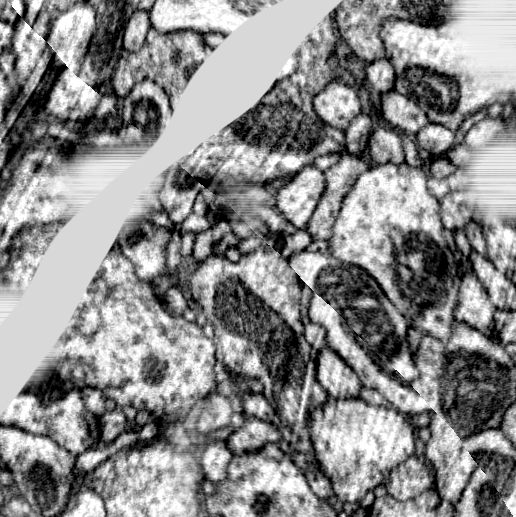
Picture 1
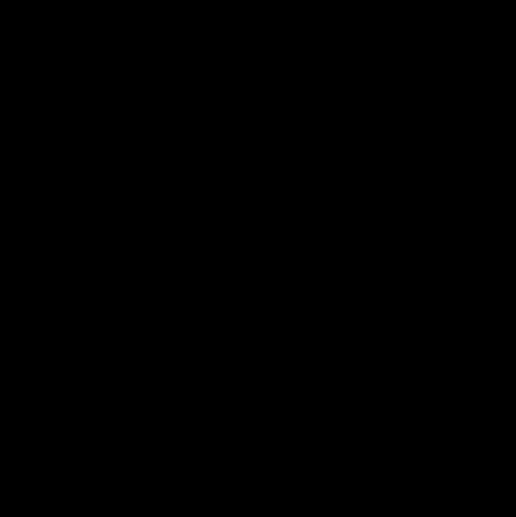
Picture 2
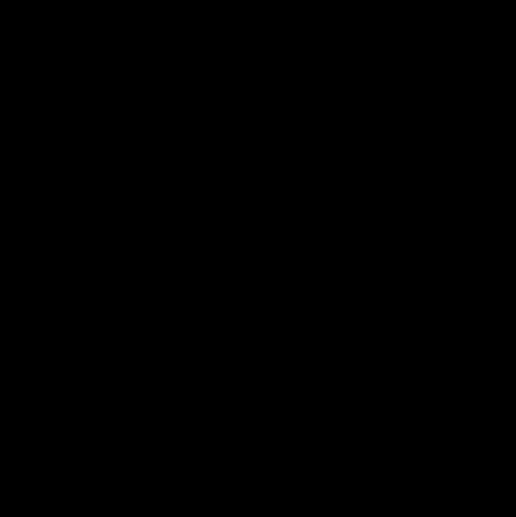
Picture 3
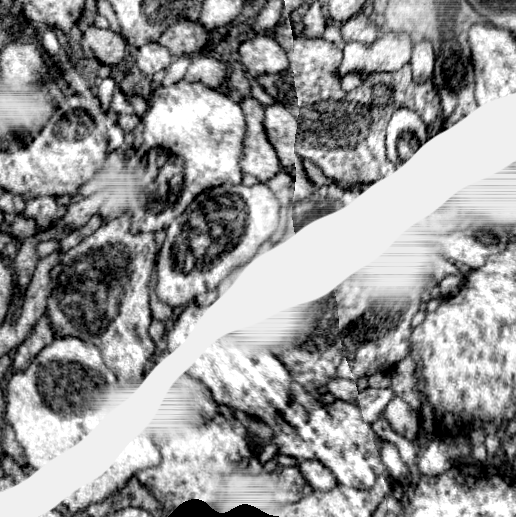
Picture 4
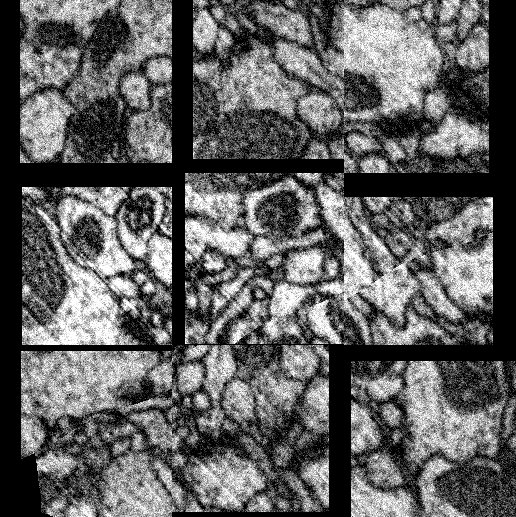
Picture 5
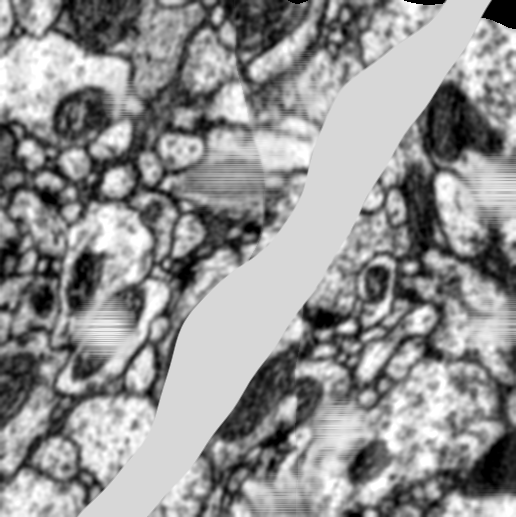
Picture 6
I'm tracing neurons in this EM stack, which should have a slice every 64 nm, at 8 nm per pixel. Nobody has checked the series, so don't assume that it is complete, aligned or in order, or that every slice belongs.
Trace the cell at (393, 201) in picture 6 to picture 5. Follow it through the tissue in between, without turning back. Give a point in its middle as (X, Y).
(135, 89)

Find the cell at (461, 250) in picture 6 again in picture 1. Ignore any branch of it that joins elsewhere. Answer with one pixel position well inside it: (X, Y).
(77, 91)

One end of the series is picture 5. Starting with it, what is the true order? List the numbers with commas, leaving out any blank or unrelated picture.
5, 4, 1, 6

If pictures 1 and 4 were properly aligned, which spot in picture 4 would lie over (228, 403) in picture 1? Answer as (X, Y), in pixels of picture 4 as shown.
(389, 408)

